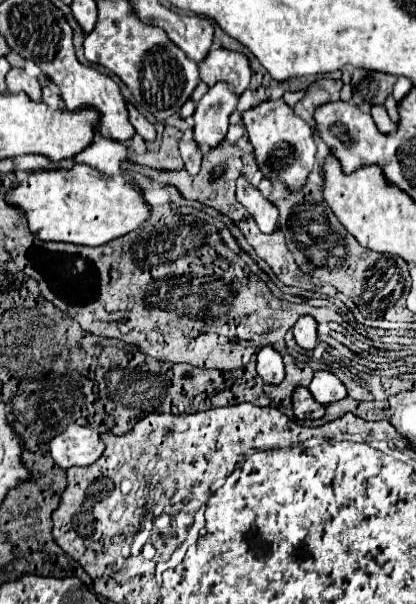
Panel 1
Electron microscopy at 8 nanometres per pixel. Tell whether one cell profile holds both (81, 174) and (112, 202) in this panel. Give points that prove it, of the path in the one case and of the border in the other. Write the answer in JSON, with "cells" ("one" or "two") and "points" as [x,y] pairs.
{"cells":"one","points":[[94,192]]}

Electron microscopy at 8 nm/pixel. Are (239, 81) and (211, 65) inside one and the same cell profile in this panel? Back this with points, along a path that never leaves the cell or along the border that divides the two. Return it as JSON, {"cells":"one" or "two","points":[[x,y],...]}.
{"cells":"one","points":[[225,77]]}

